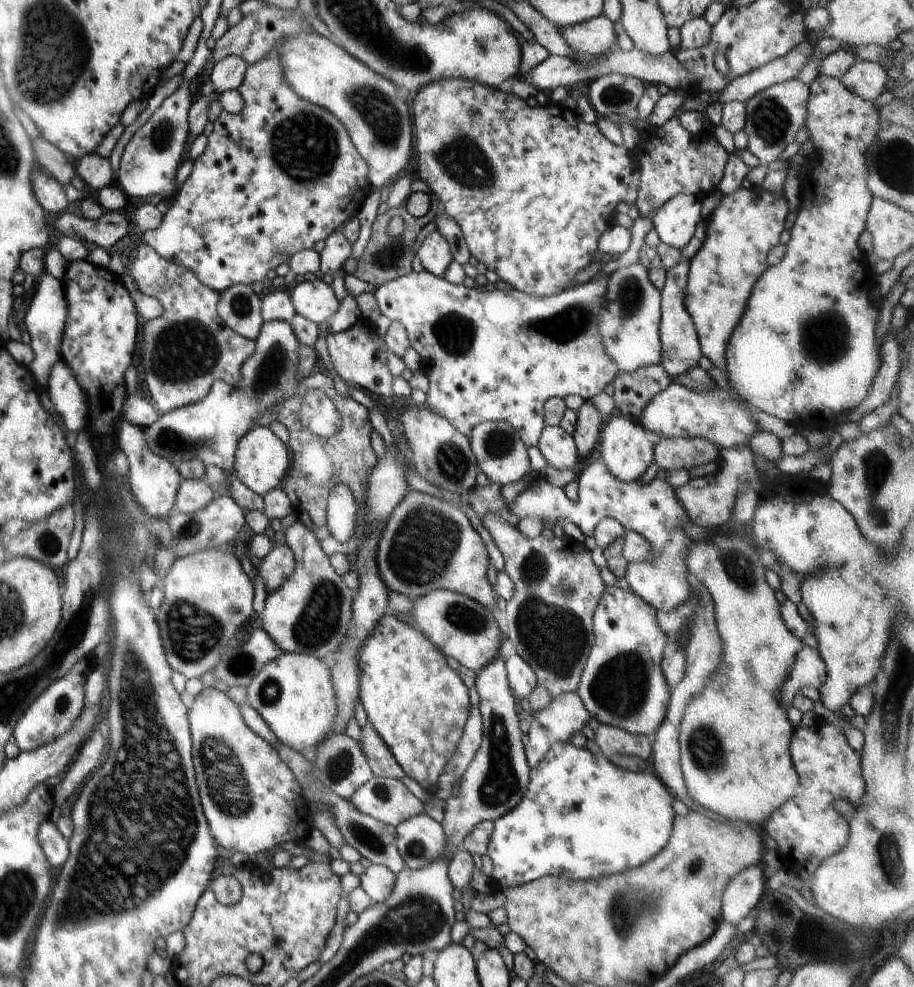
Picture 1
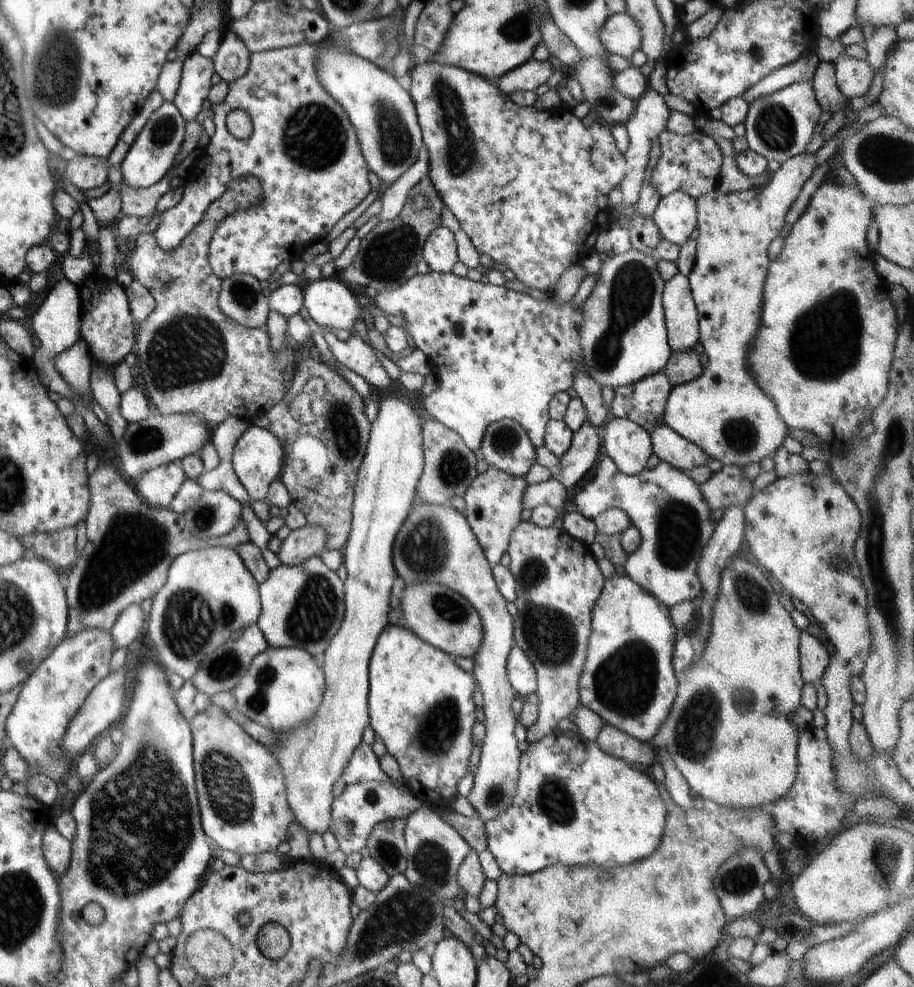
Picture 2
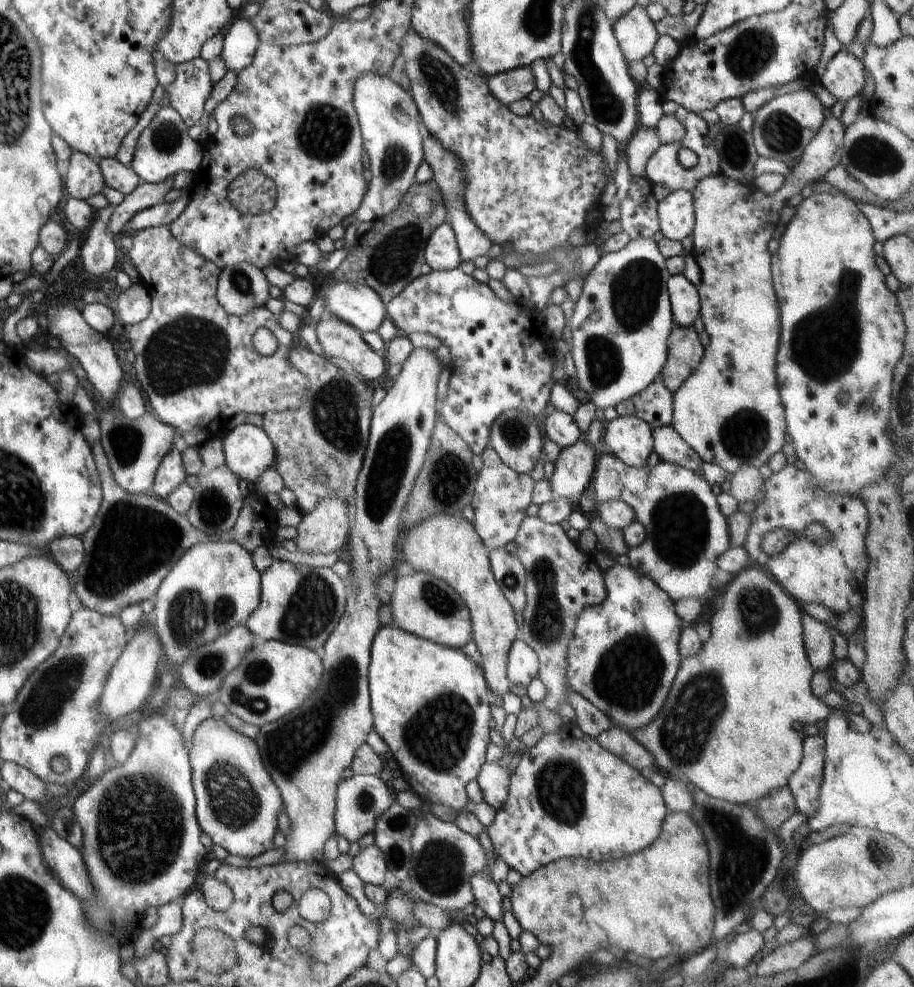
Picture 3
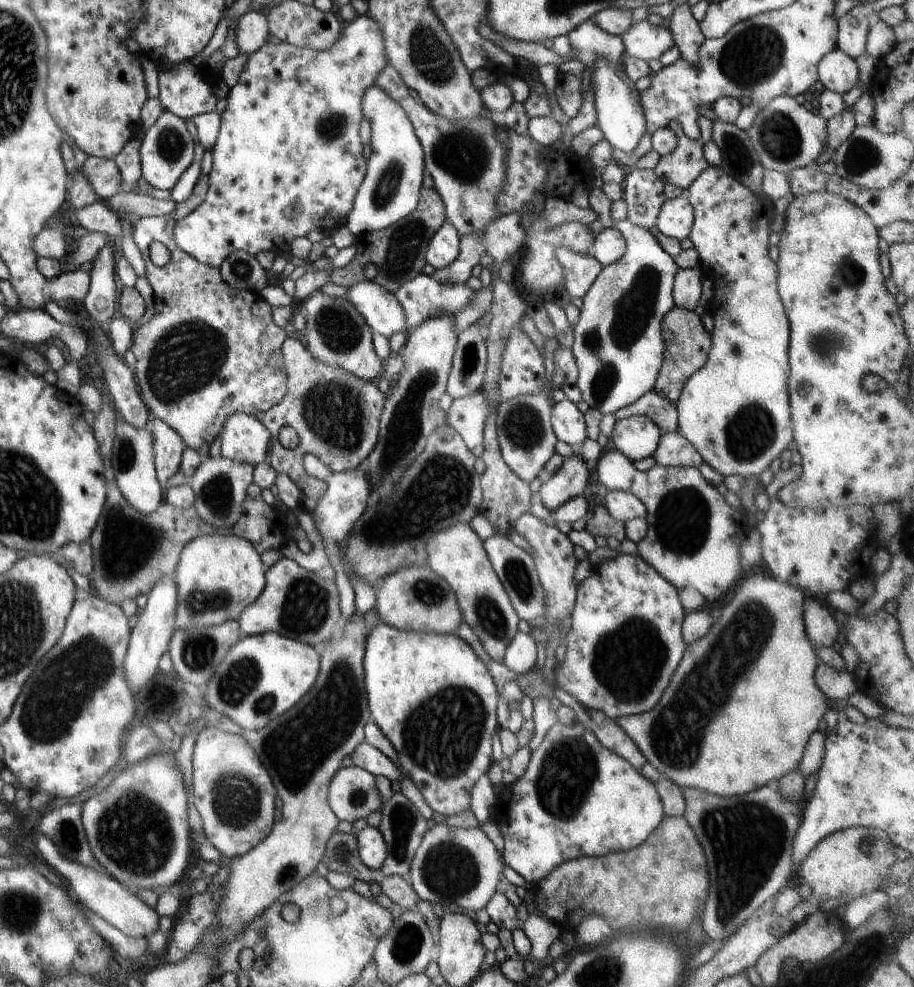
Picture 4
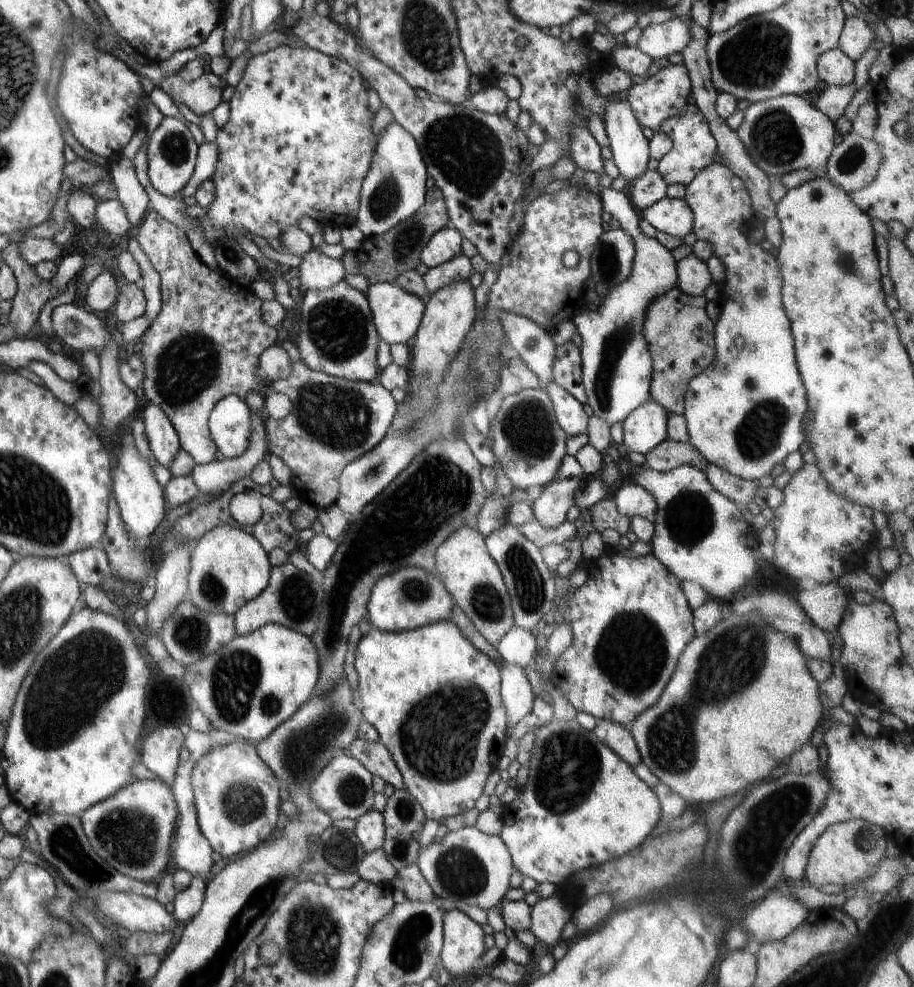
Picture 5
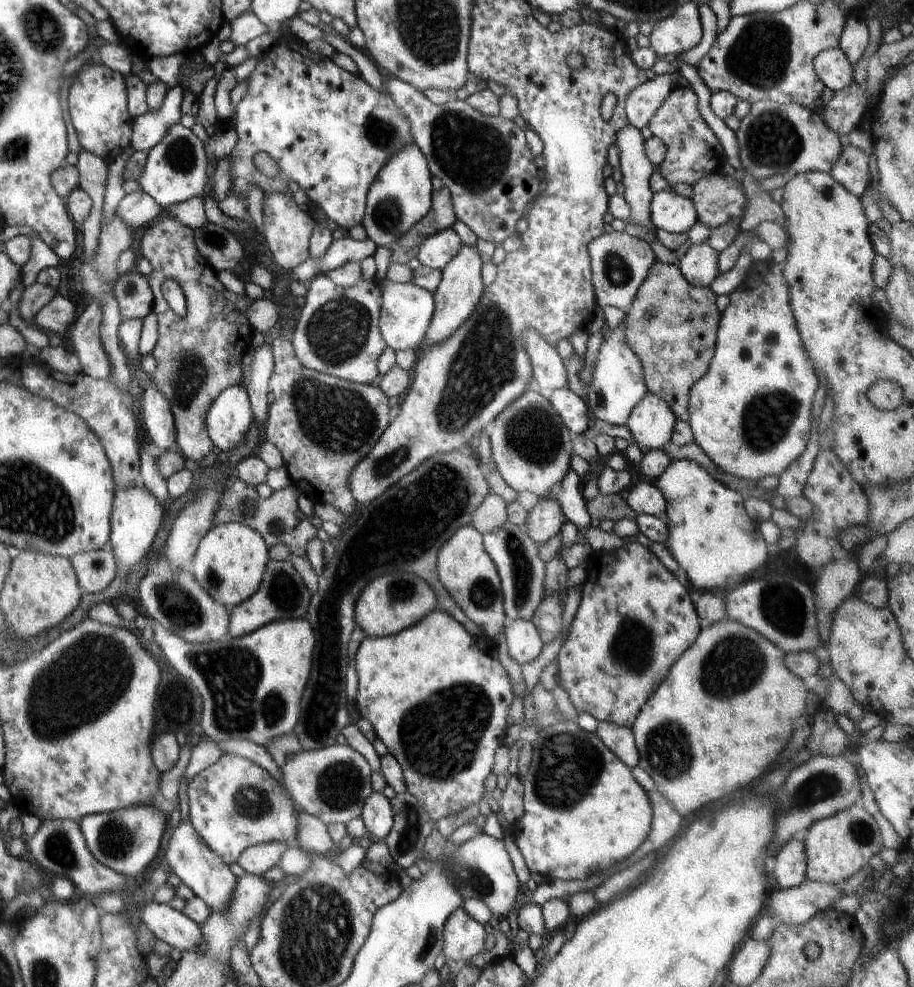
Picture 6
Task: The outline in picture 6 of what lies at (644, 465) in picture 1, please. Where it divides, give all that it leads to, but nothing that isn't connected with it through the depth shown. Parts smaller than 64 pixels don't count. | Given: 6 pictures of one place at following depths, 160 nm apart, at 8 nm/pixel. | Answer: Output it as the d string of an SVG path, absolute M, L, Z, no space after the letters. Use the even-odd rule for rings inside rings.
M646 393L630 413L626 426L638 446L661 449L671 441L676 415L662 398Z

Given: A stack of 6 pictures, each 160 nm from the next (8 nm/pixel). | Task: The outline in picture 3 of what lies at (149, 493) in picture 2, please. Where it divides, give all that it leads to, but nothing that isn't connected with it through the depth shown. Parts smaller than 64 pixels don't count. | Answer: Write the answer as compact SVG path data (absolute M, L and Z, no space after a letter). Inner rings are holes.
M178 443L173 445L168 450L168 454L162 458L160 467L155 475L151 493L153 496L166 500L180 484L185 483L187 475L182 465L181 451L182 445Z

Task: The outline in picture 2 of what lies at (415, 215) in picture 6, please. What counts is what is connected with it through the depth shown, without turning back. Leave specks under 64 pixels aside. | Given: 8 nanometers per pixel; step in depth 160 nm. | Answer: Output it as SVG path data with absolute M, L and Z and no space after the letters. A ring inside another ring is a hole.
M322 46L316 76L320 78L320 84L324 84L324 90L328 90L330 96L346 110L369 171L380 178L383 188L392 186L418 161L423 144L417 111L410 94L392 74L377 67L375 62L328 46Z

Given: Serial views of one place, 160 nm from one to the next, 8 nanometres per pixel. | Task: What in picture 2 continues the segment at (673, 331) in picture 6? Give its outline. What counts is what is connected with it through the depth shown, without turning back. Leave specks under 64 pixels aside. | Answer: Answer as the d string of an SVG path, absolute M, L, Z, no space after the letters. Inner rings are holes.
M691 349L672 352L663 372L672 387L676 388L700 378L703 369L698 354Z

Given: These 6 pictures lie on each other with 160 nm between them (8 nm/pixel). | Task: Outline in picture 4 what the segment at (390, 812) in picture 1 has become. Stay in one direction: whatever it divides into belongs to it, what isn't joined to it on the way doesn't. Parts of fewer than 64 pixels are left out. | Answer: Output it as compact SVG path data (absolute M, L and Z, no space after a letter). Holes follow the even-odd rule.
M354 764L350 768L340 768L333 777L327 800L339 821L346 823L366 819L384 804L376 778Z

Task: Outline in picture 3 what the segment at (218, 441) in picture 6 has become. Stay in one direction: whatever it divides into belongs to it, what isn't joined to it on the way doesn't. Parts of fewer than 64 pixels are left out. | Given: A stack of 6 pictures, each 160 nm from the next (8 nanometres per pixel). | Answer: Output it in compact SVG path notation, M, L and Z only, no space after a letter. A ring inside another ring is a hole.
M240 424L222 436L222 448L226 466L239 479L246 480L253 492L260 493L255 488L256 482L258 482L258 478L268 468L273 467L274 460L276 460L276 450L274 449L274 444L268 438L268 434L262 428L258 428L258 426L254 426L253 424Z

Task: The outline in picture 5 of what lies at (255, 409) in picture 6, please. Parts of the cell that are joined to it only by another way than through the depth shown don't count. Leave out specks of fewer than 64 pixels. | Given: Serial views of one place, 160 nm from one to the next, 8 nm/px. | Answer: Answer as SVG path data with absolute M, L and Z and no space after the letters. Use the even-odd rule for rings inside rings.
M252 413L252 434L249 448L243 455L225 460L219 456L212 462L196 465L192 469L190 476L200 494L221 497L241 478L248 477L260 461L264 461L264 456L269 453L266 451L268 446L264 418Z

